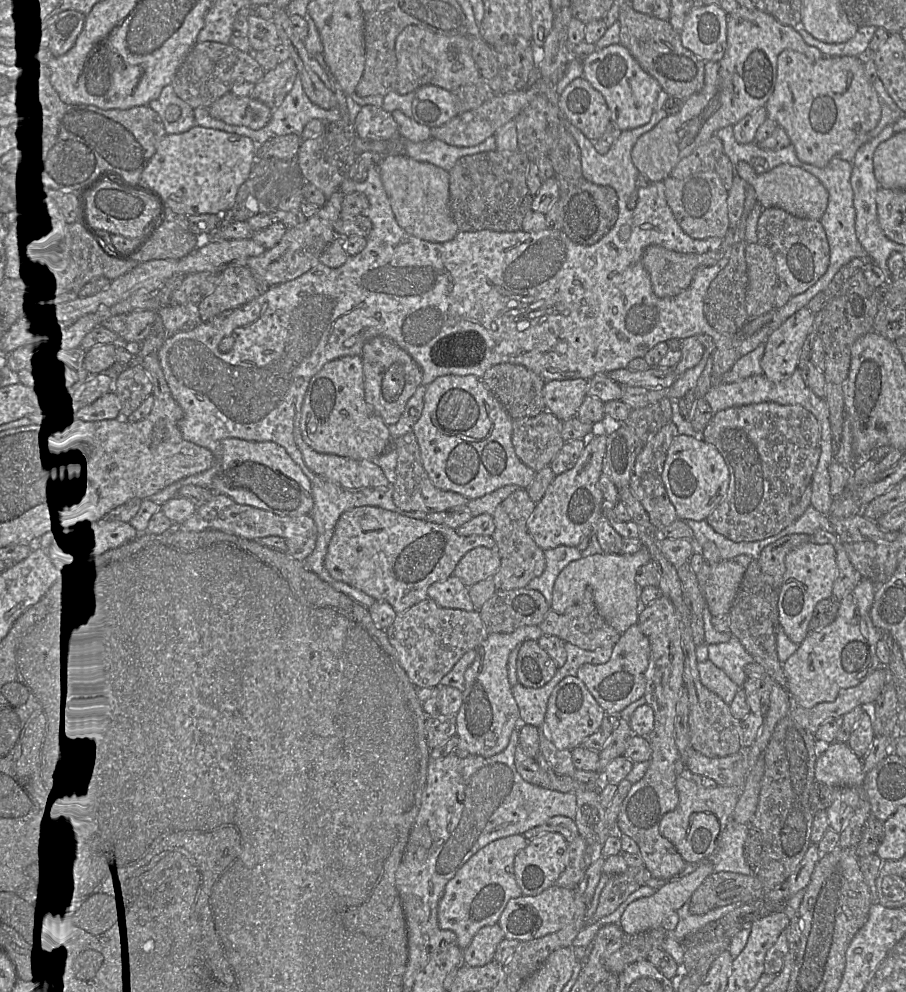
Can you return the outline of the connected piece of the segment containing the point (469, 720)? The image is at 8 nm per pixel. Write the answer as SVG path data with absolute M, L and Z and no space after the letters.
M524 626L511 633L491 633L477 649L474 662L464 674L463 702L455 716L459 743L454 753L458 756L492 757L506 749L512 732L521 723L519 707L508 678L508 657L516 646L527 640L537 641L542 635L539 626Z

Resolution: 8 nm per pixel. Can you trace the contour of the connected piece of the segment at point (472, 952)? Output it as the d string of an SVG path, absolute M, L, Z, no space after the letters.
M498 924L482 927L464 950L464 963L471 967L479 967L493 961L496 949L504 938Z

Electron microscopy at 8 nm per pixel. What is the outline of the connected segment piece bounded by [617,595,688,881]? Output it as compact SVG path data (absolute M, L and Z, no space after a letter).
M664 595L646 605L638 615L637 624L650 642L644 697L646 703L654 710L654 728L647 736L652 755L646 774L640 781L632 784L621 805L617 827L620 834L629 836L638 844L644 866L653 877L669 881L680 876L688 866L675 846L659 831L662 816L674 810L678 805L676 780L686 770L684 759L675 740L676 706L684 688L682 632L679 629L677 610L671 600Z

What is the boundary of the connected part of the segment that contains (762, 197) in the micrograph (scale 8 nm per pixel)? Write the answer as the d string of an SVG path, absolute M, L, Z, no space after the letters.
M745 161L735 166L735 174L751 185L758 204L763 208L781 208L788 213L805 219L820 220L828 206L828 192L822 183L809 172L789 165L781 164L772 170L758 174Z

